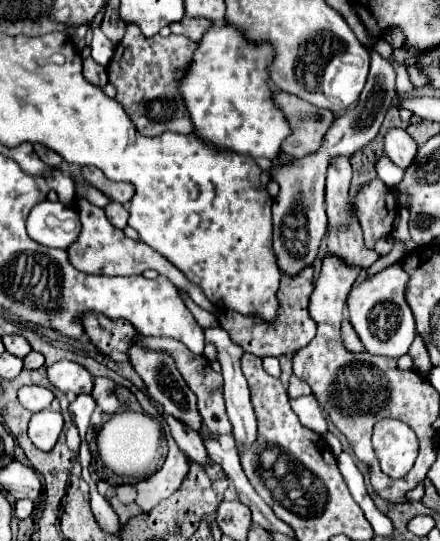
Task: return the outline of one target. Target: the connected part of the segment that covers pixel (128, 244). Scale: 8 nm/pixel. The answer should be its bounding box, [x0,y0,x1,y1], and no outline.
[66,195,216,311]

